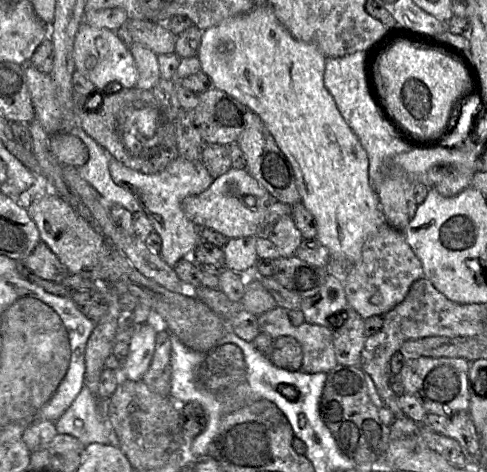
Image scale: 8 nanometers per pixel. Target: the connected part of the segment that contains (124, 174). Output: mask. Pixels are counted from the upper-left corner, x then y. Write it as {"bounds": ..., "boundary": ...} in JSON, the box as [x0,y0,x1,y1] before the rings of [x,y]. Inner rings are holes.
{"bounds":[109,155,214,268],"boundary":[[[109,155],[109,171],[117,185],[133,194],[140,210],[151,221],[154,232],[161,238],[160,255],[163,260],[173,268],[181,259],[191,257],[194,248],[201,241],[200,228],[185,215],[181,202],[187,196],[205,191],[214,181],[201,159],[190,161],[179,156],[161,172],[144,174]]]}

